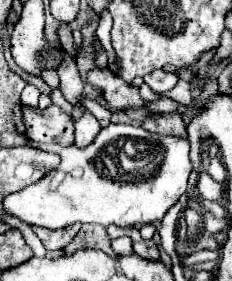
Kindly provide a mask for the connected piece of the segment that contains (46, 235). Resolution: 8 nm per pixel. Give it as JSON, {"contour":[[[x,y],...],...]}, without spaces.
{"contour":[[[74,224],[62,230],[48,230],[48,228],[40,228],[40,226],[32,226],[32,230],[36,232],[36,236],[42,240],[42,244],[48,250],[64,250],[66,244],[72,242],[72,238],[78,234],[82,224]]]}

